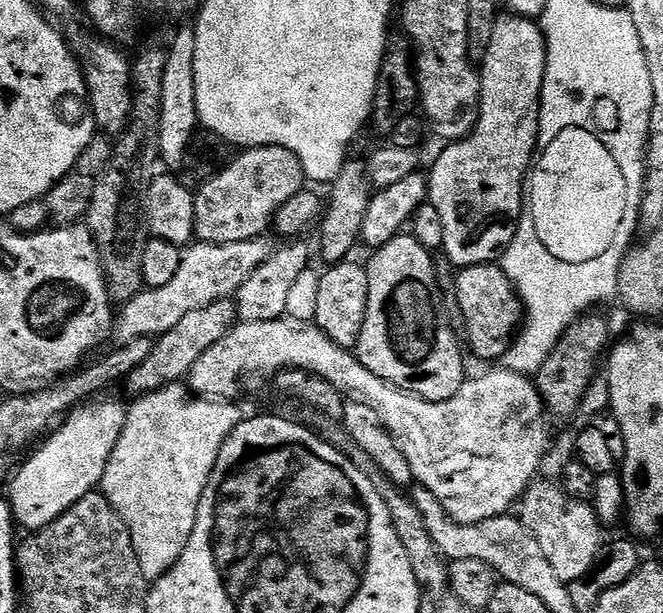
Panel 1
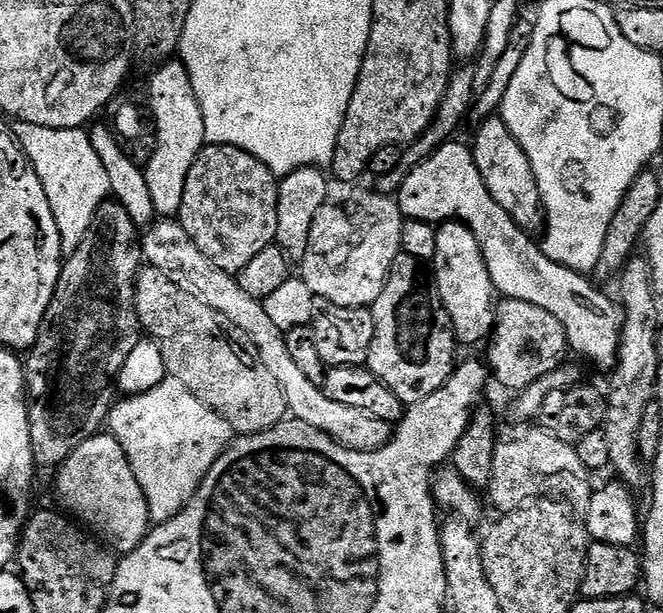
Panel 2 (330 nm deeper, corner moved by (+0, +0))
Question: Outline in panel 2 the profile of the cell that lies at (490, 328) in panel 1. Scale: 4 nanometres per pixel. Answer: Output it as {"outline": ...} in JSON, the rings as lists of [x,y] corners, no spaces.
{"outline":[[[501,299],[495,305],[496,324],[487,341],[488,356],[486,363],[491,375],[512,394],[525,392],[538,378],[546,378],[554,370],[565,367],[567,356],[570,356],[568,335],[562,330],[562,322],[550,314],[550,310],[542,310],[525,300]]]}

